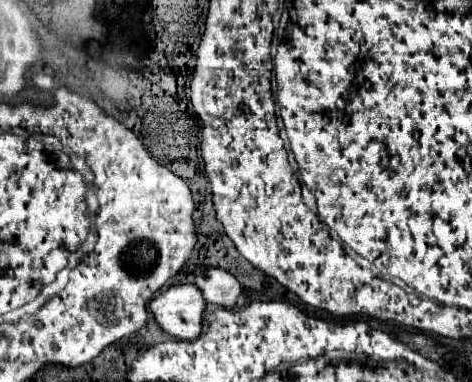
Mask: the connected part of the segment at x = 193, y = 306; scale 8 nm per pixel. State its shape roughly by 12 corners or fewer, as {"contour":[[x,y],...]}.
{"contour":[[171,286],[151,302],[159,326],[179,340],[203,332],[203,292]]}

